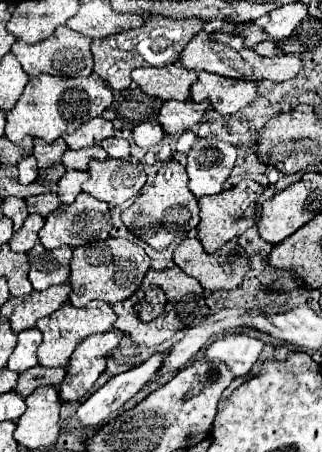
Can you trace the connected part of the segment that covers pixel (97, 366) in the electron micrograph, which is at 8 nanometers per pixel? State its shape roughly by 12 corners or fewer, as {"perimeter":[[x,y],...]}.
{"perimeter":[[112,329],[84,339],[60,385],[62,401],[82,401],[124,337]]}

